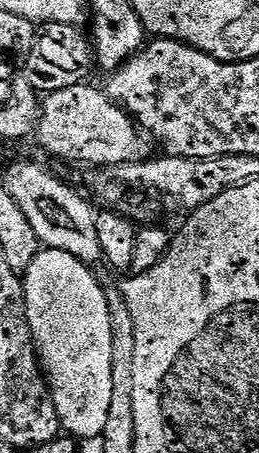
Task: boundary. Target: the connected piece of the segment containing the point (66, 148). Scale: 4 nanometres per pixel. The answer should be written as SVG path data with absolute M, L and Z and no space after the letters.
M93 83L66 85L54 90L46 99L45 106L42 109L40 106L39 120L35 125L36 139L41 140L42 147L51 156L93 165L89 167L108 167L142 160L142 134L133 118L109 98L108 92L101 90L100 93Z

